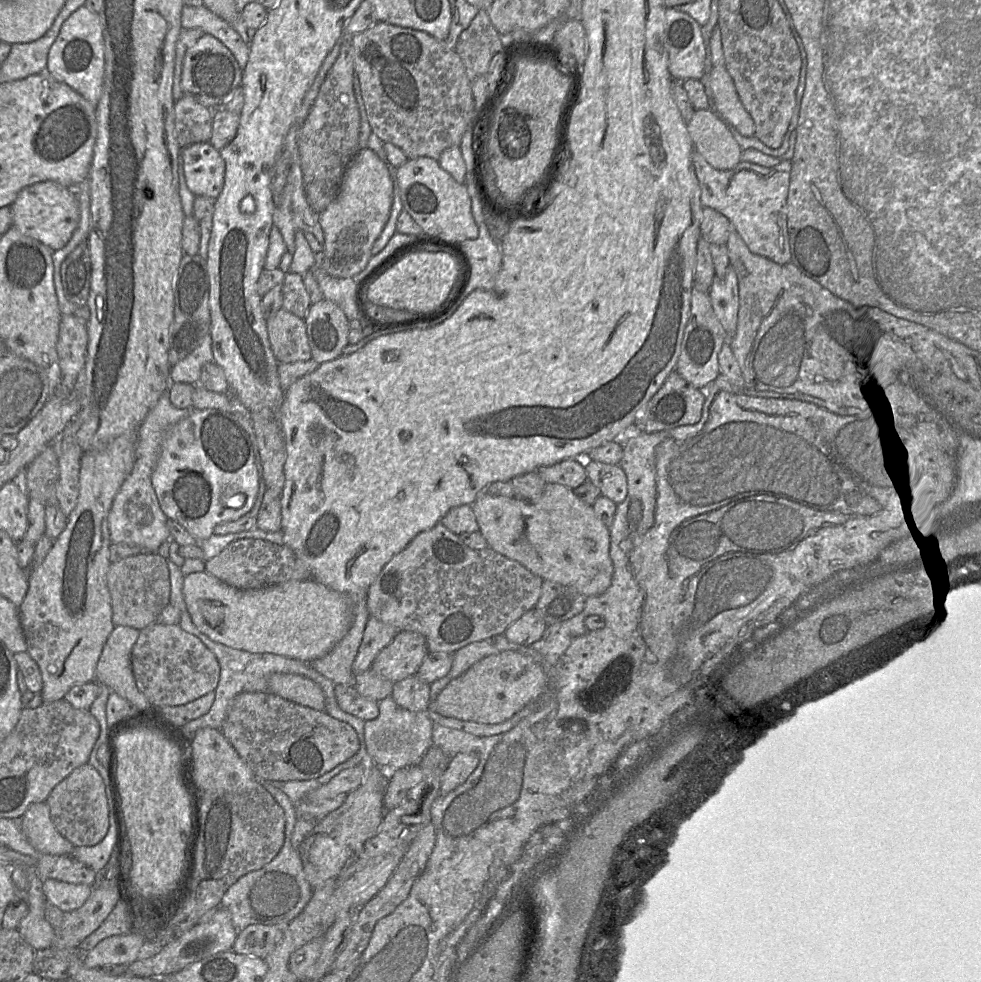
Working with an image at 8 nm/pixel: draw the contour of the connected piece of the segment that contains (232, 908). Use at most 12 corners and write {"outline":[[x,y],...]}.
{"outline":[[287,836],[223,895],[237,931],[286,925],[313,888]]}

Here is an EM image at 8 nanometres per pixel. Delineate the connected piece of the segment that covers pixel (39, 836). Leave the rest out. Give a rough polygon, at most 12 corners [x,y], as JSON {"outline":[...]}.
{"outline":[[46,801],[32,803],[21,827],[40,853],[70,854]]}

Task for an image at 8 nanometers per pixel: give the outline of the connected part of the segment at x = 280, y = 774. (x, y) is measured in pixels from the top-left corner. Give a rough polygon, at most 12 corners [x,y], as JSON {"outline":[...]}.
{"outline":[[270,692],[229,705],[222,734],[266,781],[312,780],[355,730]]}

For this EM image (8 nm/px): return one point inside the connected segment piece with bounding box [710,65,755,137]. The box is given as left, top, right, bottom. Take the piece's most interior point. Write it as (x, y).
(728, 106)

